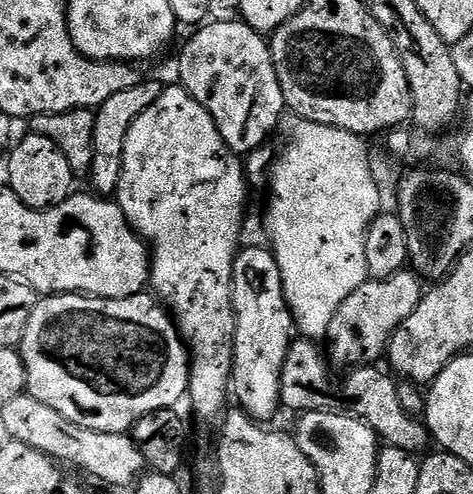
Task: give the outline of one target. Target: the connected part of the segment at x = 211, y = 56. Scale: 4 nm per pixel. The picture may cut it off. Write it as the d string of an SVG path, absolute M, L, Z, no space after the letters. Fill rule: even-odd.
M241 20L214 21L207 21L191 33L194 35L187 40L186 47L178 58L177 81L205 108L208 116L212 116L220 136L224 136L224 144L228 144L228 148L232 148L235 154L248 156L253 150L259 150L261 146L267 145L266 137L277 128L278 121L286 110L284 92L276 76L269 41Z

